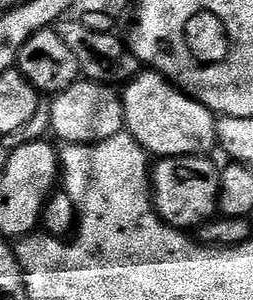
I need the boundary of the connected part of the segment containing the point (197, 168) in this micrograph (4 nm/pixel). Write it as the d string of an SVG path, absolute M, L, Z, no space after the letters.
M167 156L158 159L154 168L152 165L153 203L170 228L197 230L218 213L221 173L211 161L212 159L203 156Z

